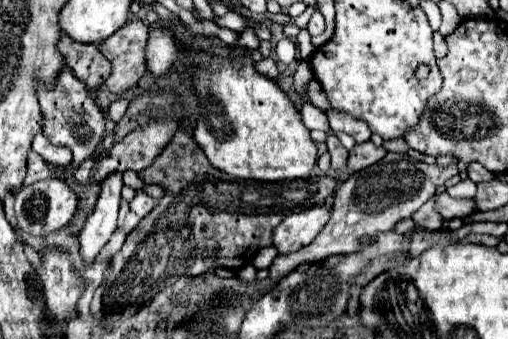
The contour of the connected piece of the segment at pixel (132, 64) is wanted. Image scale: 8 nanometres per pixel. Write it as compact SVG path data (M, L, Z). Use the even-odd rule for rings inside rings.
M134 20L100 44L102 54L112 64L112 72L106 80L106 86L112 94L124 94L146 72L146 40L148 24Z

